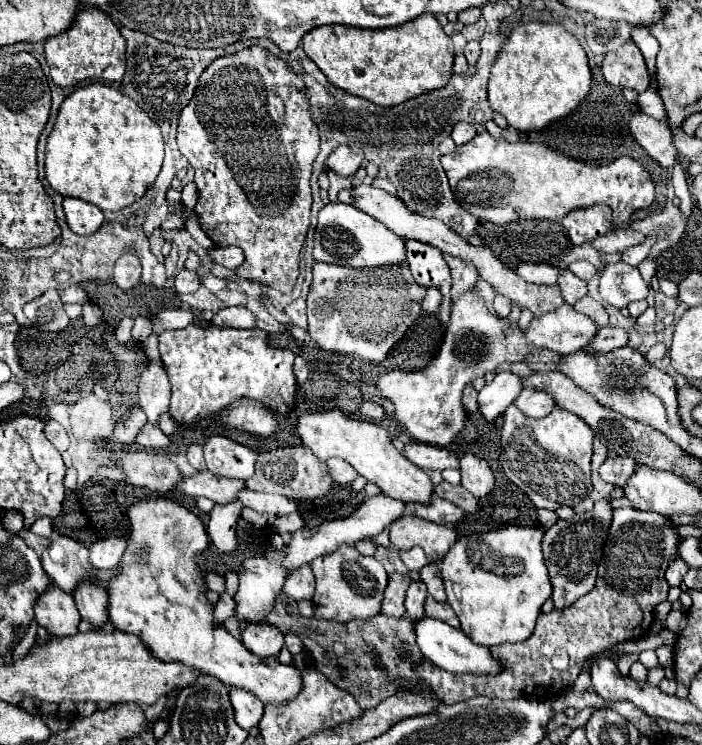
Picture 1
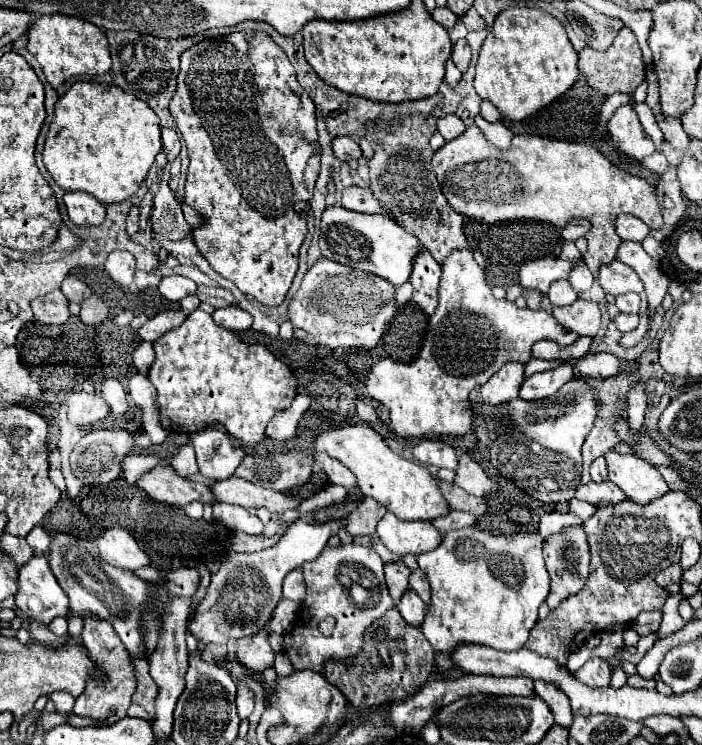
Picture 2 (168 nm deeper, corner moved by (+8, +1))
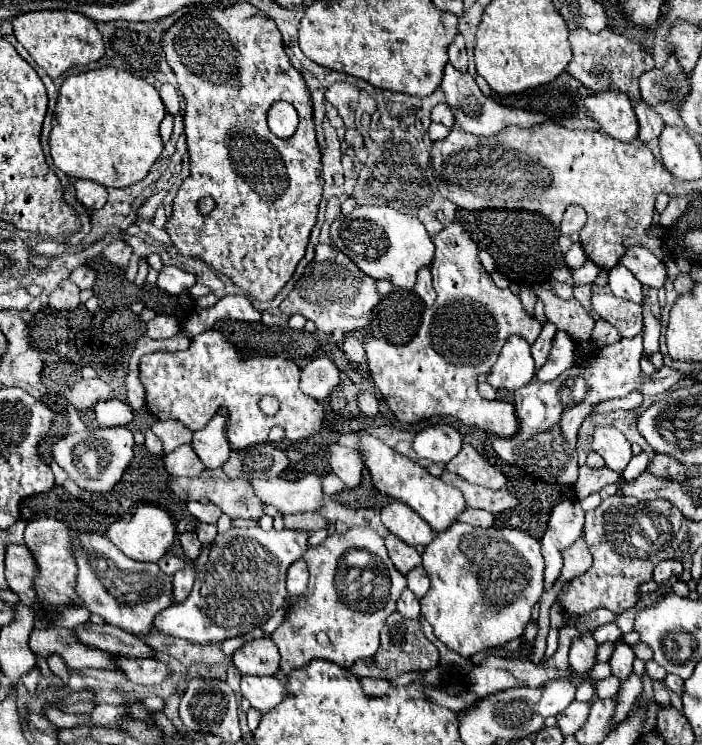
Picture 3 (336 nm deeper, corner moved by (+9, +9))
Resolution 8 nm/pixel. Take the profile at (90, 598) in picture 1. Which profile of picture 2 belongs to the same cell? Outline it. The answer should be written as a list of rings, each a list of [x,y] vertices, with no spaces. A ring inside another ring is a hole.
[[[94,614],[82,616],[82,620],[84,620],[84,630],[82,630],[80,638],[82,638],[84,646],[88,648],[90,658],[98,666],[102,666],[102,670],[106,670],[108,682],[106,684],[90,682],[90,686],[86,686],[86,690],[76,698],[74,714],[84,716],[84,718],[92,718],[92,720],[100,720],[104,724],[112,724],[112,722],[126,716],[132,692],[136,688],[136,678],[132,674],[132,662],[128,658],[126,648],[120,642],[120,638],[114,634],[114,628],[110,626],[110,622],[106,622],[102,618],[94,618]]]

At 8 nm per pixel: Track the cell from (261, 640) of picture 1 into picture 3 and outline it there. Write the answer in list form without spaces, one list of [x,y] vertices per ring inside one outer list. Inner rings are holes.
[[[271,638],[247,642],[233,654],[233,664],[241,674],[273,676],[279,670],[279,650]]]

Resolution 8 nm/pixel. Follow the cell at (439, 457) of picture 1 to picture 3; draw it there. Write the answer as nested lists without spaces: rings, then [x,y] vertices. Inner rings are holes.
[[[437,424],[423,428],[415,436],[413,450],[417,452],[419,458],[427,458],[437,464],[447,464],[451,458],[459,454],[461,444],[463,444],[463,436],[455,428]]]

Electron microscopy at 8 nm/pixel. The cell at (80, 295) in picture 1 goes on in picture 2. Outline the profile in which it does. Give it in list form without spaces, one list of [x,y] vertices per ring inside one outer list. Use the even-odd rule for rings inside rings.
[[[68,276],[64,282],[62,282],[62,288],[60,288],[62,292],[64,292],[64,296],[66,298],[70,298],[70,302],[82,302],[82,300],[86,300],[92,292],[90,292],[90,288],[82,282],[82,280],[78,280],[78,278],[74,278],[74,276]]]

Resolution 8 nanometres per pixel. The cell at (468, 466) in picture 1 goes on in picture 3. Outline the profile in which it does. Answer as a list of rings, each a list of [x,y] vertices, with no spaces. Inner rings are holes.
[[[463,444],[461,452],[447,464],[447,470],[459,474],[467,482],[491,490],[501,490],[507,484],[505,474],[499,468],[495,468],[491,462],[487,462],[471,444]]]

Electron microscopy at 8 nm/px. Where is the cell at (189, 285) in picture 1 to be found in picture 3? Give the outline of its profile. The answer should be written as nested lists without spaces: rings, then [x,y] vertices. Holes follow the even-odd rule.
[[[163,266],[157,278],[157,286],[169,294],[181,294],[195,284],[195,274],[185,272],[177,266]]]

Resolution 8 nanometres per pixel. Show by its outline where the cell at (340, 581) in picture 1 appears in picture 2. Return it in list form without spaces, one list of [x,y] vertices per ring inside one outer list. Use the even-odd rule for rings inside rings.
[[[344,544],[340,548],[326,546],[314,562],[302,566],[306,580],[306,600],[302,602],[302,630],[290,630],[284,634],[286,646],[294,670],[322,672],[324,662],[330,658],[346,658],[362,648],[364,630],[378,620],[386,610],[396,604],[390,602],[390,594],[384,582],[384,562],[372,548],[358,544]],[[352,588],[364,588],[362,604],[352,598]]]

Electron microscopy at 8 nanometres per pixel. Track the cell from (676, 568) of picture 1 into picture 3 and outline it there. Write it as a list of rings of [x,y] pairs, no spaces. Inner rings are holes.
[[[663,560],[655,566],[655,572],[653,572],[653,582],[657,584],[663,584],[667,580],[671,580],[673,576],[681,574],[683,572],[683,566],[677,562],[677,560]]]

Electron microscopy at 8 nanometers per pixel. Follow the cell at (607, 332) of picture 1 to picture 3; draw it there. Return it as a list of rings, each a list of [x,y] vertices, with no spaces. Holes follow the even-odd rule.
[[[545,322],[543,324],[543,332],[539,334],[539,338],[535,340],[535,344],[531,346],[531,352],[533,352],[533,358],[535,358],[535,370],[539,370],[547,356],[549,356],[549,350],[551,350],[551,342],[553,342],[553,336],[555,336],[555,326],[553,322]]]

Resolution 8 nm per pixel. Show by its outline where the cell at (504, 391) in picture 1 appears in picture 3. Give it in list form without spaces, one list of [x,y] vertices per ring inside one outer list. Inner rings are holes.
[[[517,334],[509,336],[495,366],[487,374],[487,382],[493,388],[507,388],[519,390],[535,376],[535,364],[531,356],[531,346]]]

